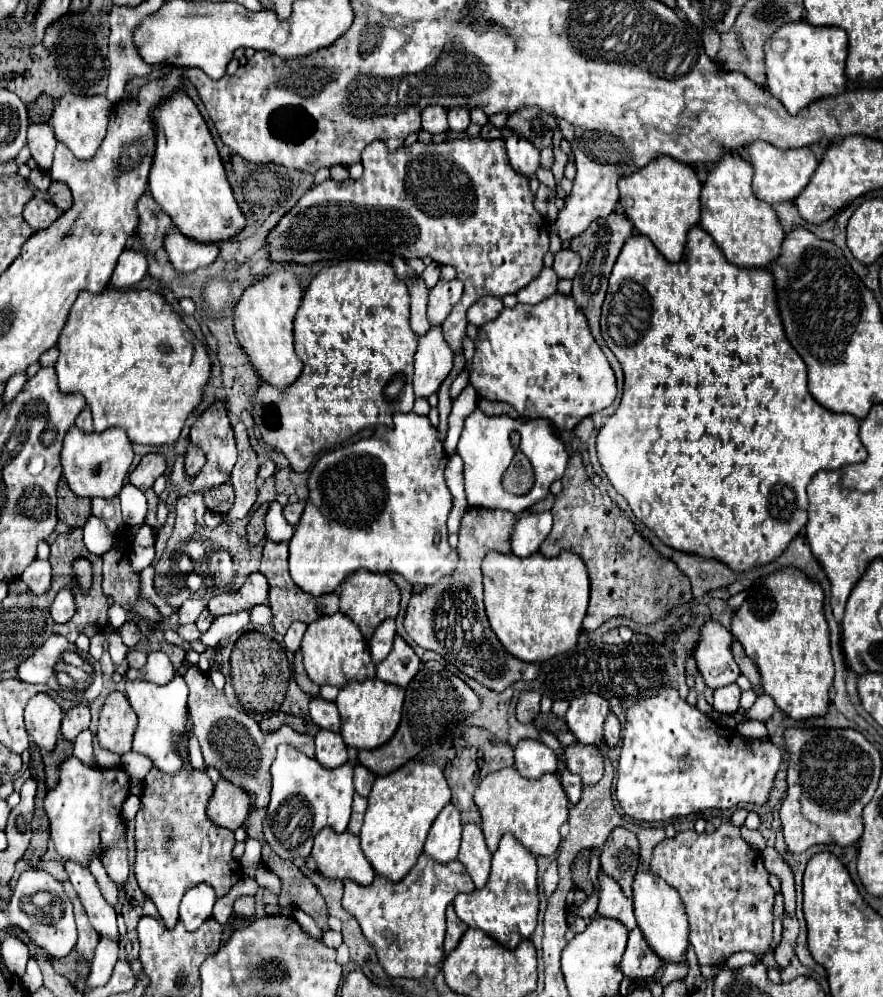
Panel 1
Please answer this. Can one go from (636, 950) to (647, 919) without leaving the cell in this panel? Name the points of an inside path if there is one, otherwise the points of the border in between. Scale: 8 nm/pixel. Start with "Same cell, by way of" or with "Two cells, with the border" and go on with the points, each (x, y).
Two cells, with the border (637, 927), (640, 927), (640, 930), (644, 933), (644, 938), (652, 947), (652, 950), (665, 963)

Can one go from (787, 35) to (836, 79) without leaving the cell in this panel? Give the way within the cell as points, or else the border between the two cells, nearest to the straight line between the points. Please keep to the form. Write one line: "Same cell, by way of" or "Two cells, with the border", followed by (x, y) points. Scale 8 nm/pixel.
Same cell, by way of (810, 38)

